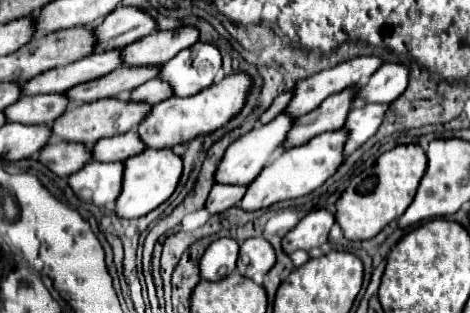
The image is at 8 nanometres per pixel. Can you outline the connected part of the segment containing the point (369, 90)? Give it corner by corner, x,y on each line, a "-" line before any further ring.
382,64
366,84
358,88
354,100
362,100
366,104
390,104
398,98
408,84
408,68
402,64

